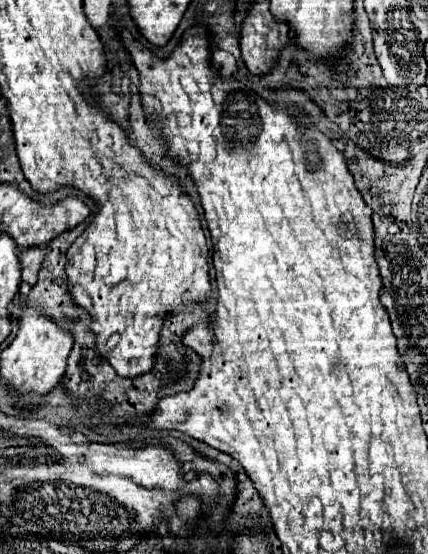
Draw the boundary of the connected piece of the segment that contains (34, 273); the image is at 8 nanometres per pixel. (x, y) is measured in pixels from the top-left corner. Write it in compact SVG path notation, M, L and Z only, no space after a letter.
M46 245L28 247L28 249L20 251L22 281L28 281L30 285L36 283L36 277L38 277L38 271L40 271L40 263L44 261L44 253L46 253Z

